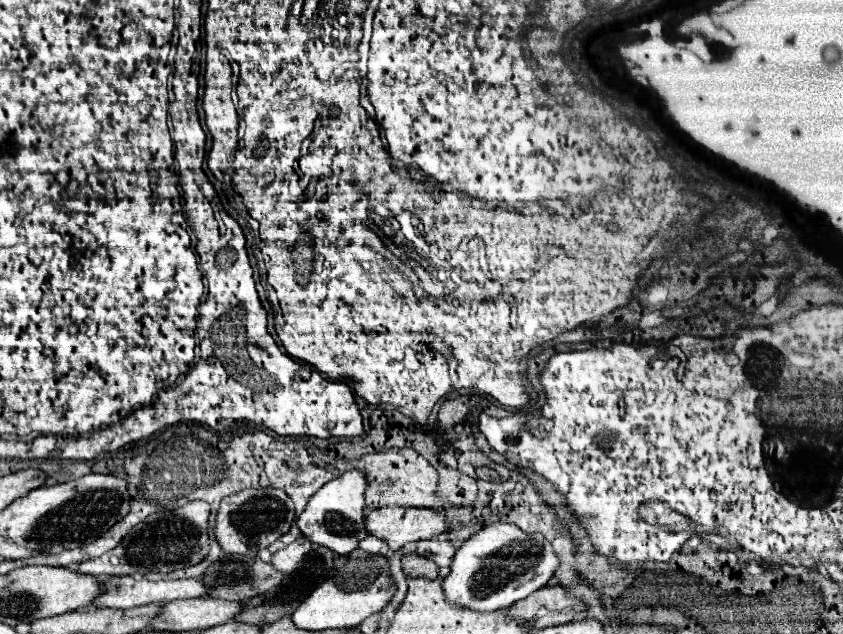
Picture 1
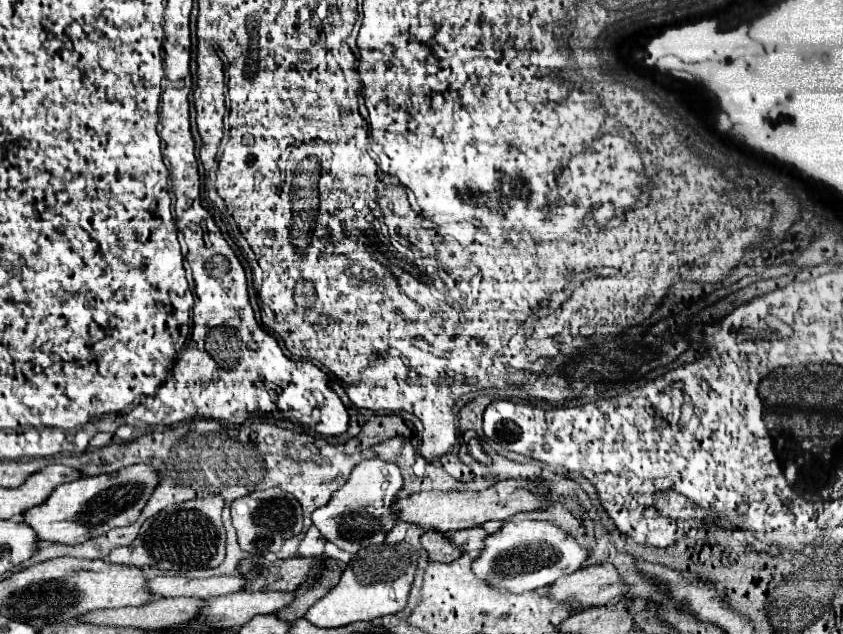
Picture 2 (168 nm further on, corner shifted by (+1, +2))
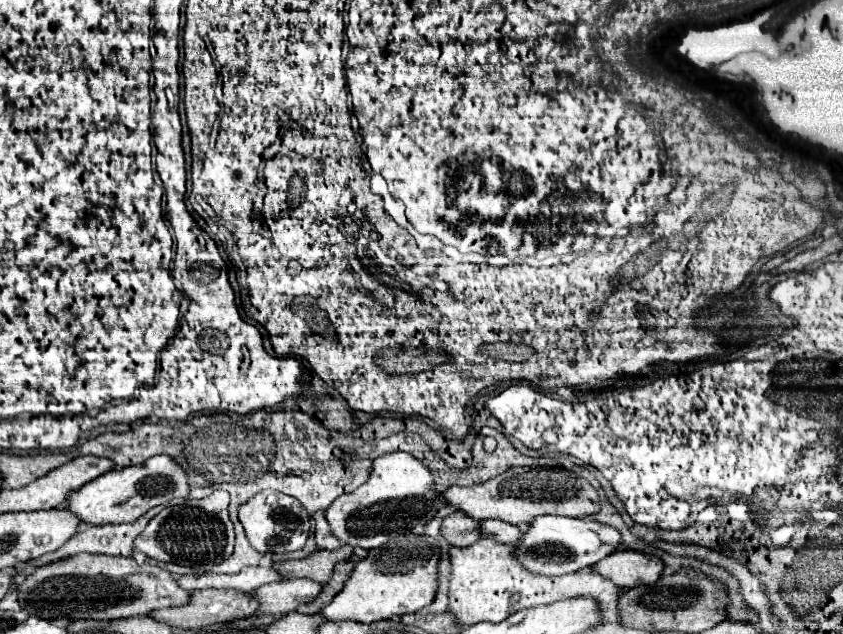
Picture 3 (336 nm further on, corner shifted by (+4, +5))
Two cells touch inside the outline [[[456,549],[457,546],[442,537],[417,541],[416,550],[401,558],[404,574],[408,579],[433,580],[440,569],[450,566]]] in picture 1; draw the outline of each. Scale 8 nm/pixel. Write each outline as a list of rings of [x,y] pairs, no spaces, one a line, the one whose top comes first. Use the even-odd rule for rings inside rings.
[[[441,537],[417,541],[414,552],[428,557],[429,561],[433,561],[441,570],[445,570],[446,566],[450,566],[456,549],[457,546]]]
[[[416,552],[402,556],[401,563],[408,579],[426,578],[426,580],[433,580],[437,578],[440,570],[433,561],[428,560],[428,557],[420,556]]]

